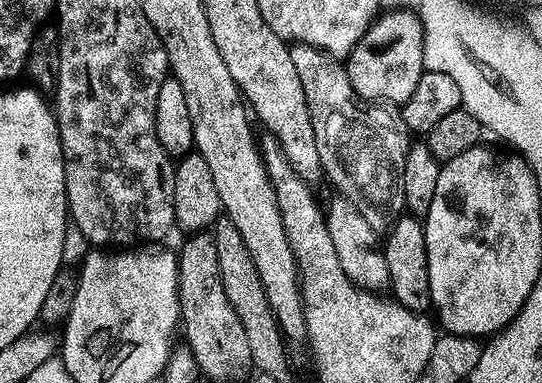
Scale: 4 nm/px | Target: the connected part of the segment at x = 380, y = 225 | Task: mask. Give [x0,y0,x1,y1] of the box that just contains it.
[289,42,411,234]

